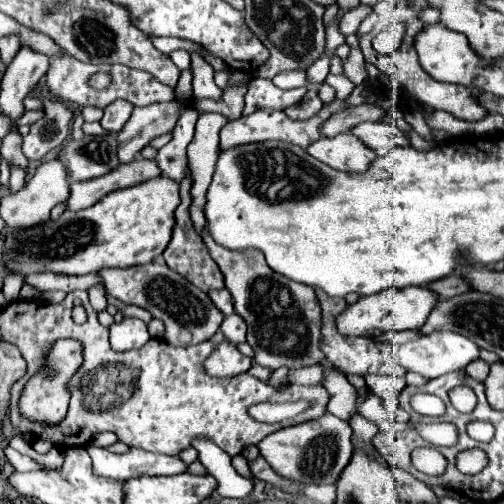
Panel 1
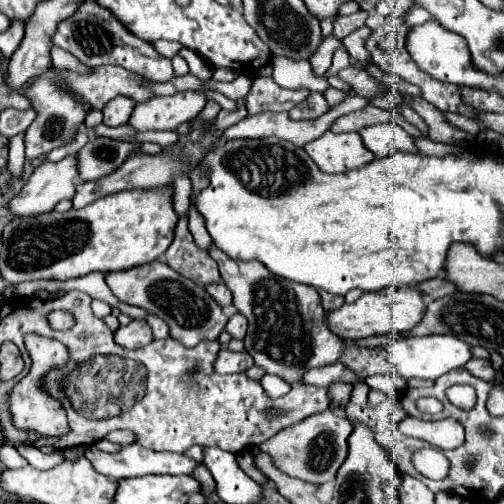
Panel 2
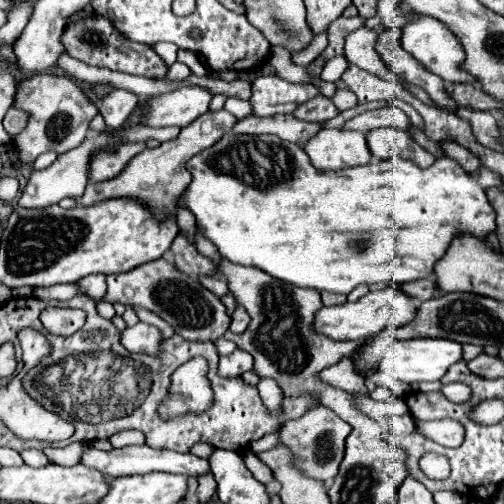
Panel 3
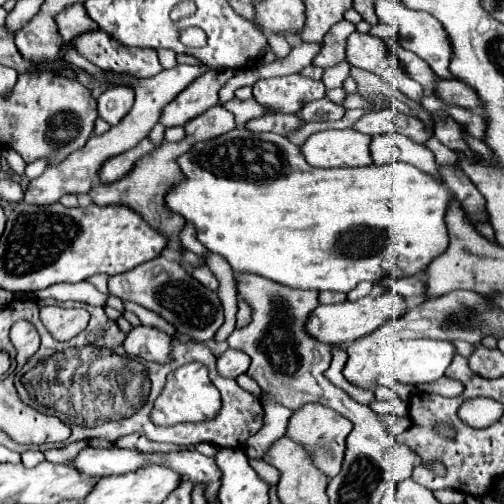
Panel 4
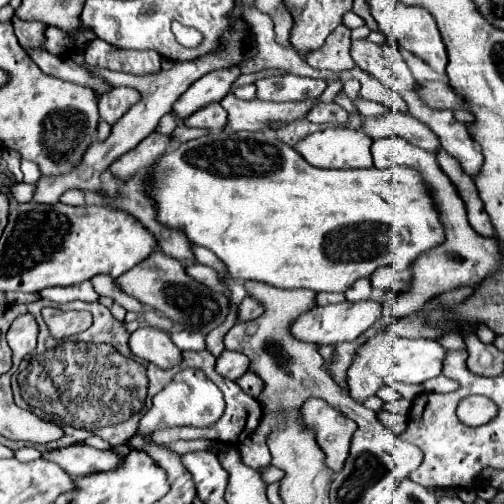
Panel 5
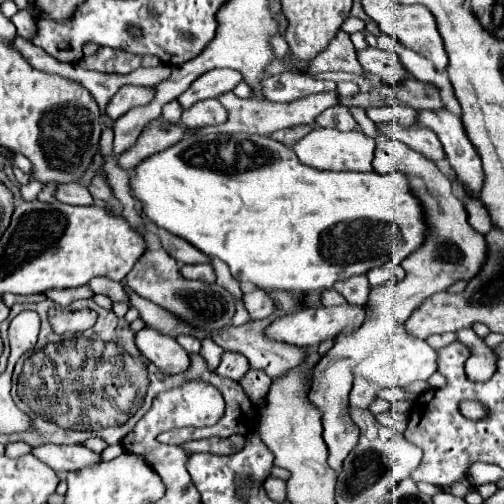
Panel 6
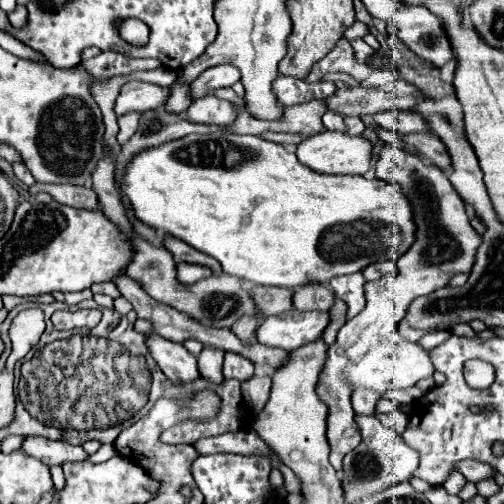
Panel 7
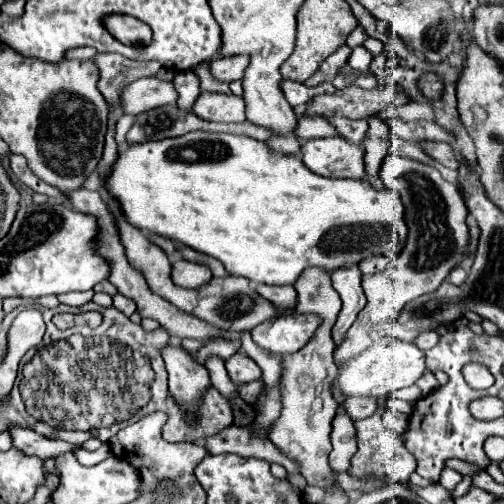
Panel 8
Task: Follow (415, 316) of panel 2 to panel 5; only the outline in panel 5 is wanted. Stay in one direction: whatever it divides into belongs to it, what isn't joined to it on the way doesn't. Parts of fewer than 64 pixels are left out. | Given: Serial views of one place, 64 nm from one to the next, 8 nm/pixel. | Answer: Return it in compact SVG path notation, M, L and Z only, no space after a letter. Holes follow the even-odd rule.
M362 300L362 302L340 302L332 306L314 306L310 312L302 314L292 324L292 334L298 340L312 342L312 344L340 344L340 342L352 342L358 336L362 336L378 318L382 316L382 304L374 300Z

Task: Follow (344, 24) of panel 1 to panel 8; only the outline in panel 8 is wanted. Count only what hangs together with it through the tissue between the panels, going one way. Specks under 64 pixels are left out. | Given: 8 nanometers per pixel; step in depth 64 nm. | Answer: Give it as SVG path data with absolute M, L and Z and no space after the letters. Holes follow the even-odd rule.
M340 46L334 54L330 54L320 66L320 70L318 72L314 72L304 84L308 84L308 86L316 86L316 84L320 84L320 82L326 82L326 80L332 80L332 78L336 78L336 74L338 74L338 70L346 64L346 56L350 56L352 54L352 48L350 46Z

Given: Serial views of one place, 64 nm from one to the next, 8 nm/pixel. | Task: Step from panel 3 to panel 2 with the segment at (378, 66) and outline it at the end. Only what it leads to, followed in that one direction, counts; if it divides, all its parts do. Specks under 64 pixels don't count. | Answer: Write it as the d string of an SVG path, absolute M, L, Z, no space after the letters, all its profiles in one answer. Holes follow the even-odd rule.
M360 28L360 30L352 32L348 38L342 40L344 46L348 48L350 56L356 58L358 62L362 62L364 66L372 64L372 60L370 60L370 56L368 56L368 50L364 48L364 40L366 40L366 36L370 36L370 30L368 30L368 28Z

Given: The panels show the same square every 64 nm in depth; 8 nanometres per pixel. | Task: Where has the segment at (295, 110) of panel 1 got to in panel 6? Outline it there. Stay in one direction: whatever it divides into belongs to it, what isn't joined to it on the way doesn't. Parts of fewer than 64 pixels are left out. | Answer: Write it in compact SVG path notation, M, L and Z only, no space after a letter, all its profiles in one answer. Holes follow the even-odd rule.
M336 104L326 108L320 116L316 116L316 124L324 126L324 128L336 128L336 130L356 130L356 122L352 118L352 114L348 112L348 108Z

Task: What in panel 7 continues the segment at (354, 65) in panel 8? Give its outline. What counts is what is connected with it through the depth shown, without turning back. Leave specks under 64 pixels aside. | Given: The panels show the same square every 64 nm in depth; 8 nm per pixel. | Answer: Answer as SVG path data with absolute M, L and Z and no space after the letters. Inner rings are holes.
M362 38L354 39L351 41L351 45L355 50L355 58L359 63L366 63L366 60L375 52Z

